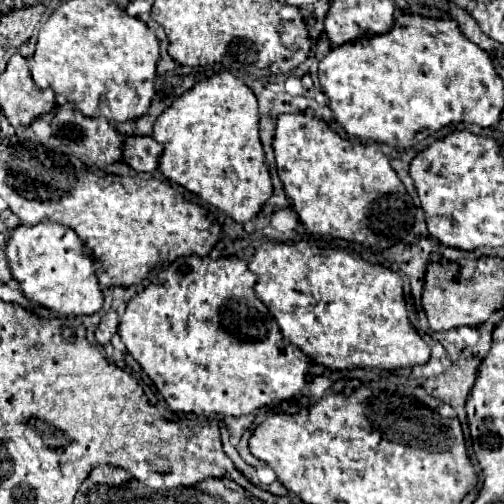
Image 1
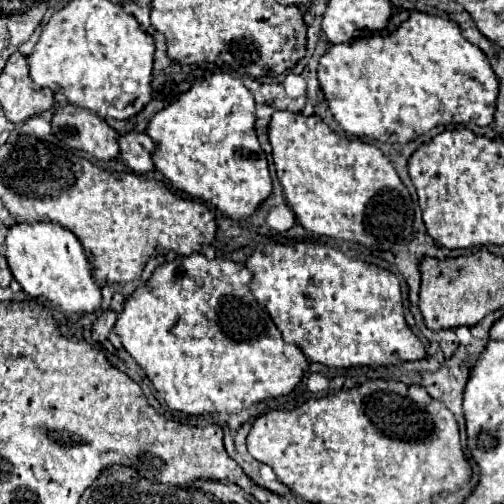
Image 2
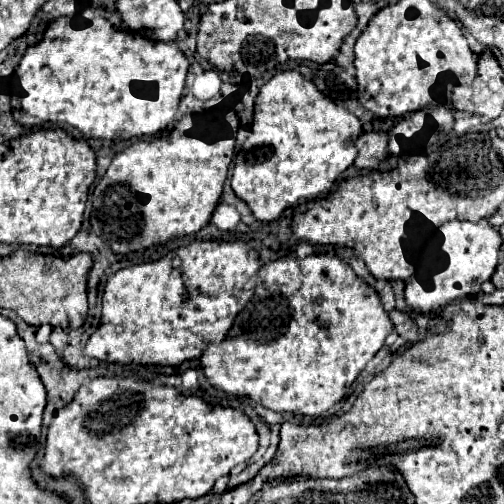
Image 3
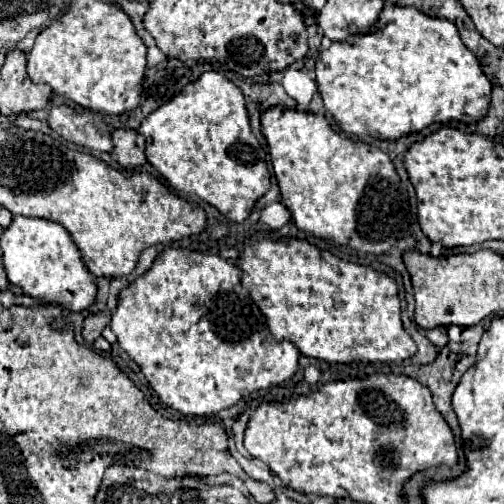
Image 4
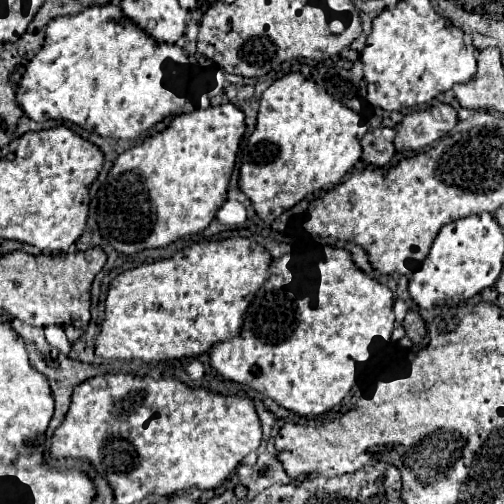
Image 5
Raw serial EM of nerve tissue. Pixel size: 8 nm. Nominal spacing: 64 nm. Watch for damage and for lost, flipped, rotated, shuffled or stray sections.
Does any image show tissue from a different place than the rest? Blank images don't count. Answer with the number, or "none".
none

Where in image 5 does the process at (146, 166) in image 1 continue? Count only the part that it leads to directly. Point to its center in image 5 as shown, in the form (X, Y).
(377, 146)

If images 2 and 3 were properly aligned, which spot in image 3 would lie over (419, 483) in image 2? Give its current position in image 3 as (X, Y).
(84, 483)

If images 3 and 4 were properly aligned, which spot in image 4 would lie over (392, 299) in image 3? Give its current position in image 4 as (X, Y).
(111, 299)

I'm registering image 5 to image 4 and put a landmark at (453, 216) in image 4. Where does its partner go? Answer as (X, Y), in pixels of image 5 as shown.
(50, 216)

